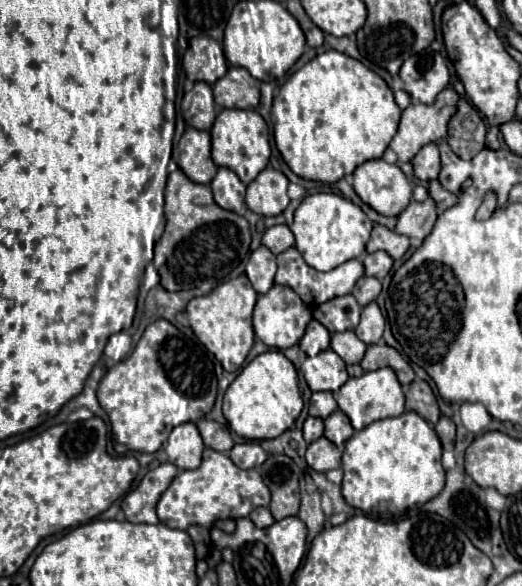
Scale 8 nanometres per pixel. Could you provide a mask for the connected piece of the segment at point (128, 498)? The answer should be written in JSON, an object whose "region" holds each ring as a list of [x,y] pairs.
{"region":[[[163,463],[151,469],[143,481],[123,497],[123,511],[129,523],[159,523],[155,515],[155,505],[161,493],[169,487],[179,469],[173,463]]]}

